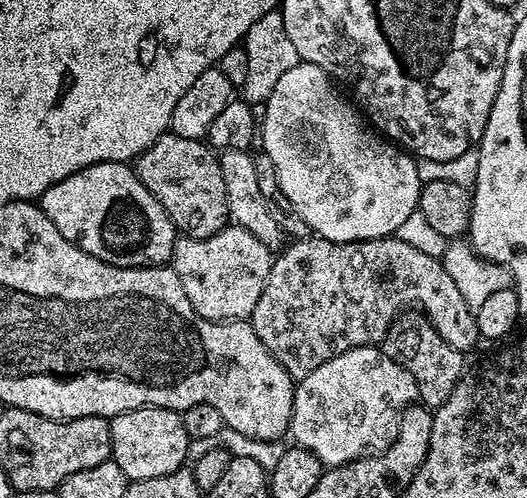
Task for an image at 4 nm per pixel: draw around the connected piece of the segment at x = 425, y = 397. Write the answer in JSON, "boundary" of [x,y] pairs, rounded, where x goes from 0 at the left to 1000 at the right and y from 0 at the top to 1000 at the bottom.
{"boundary":[[[769,624],[759,637],[751,637],[719,697],[791,763],[791,795],[797,811],[822,825],[844,807],[856,785],[863,785],[867,763],[886,741],[884,711],[850,693],[841,673],[825,665],[812,637],[797,624]]]}

